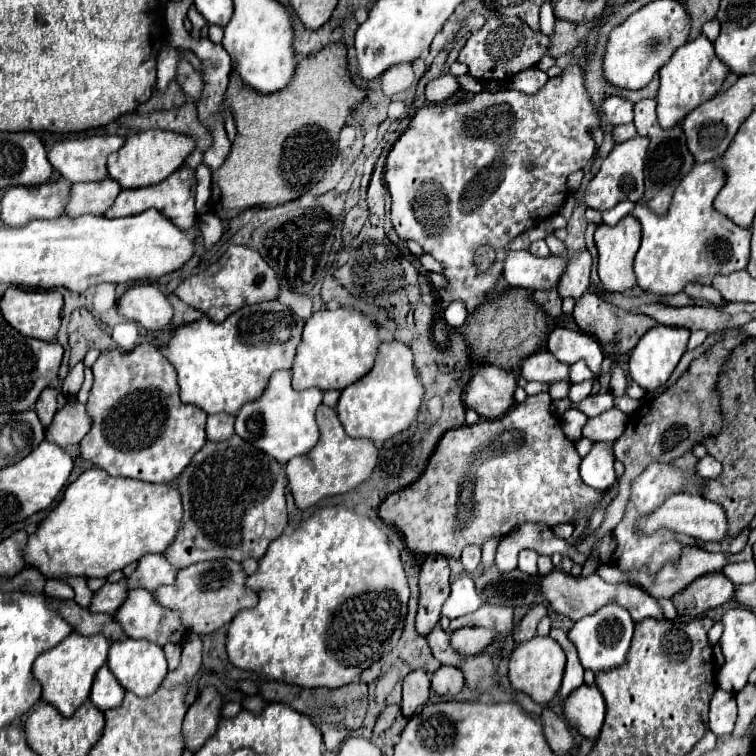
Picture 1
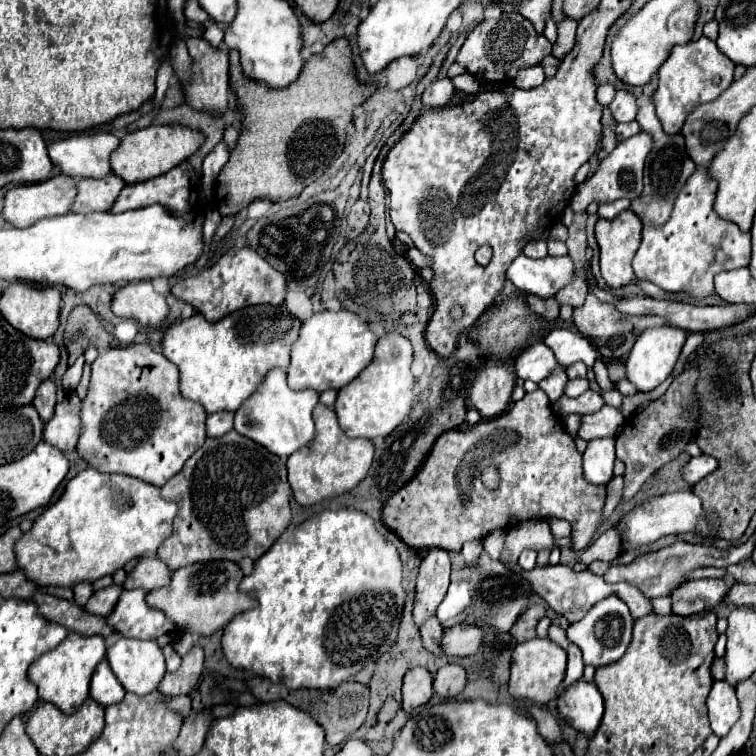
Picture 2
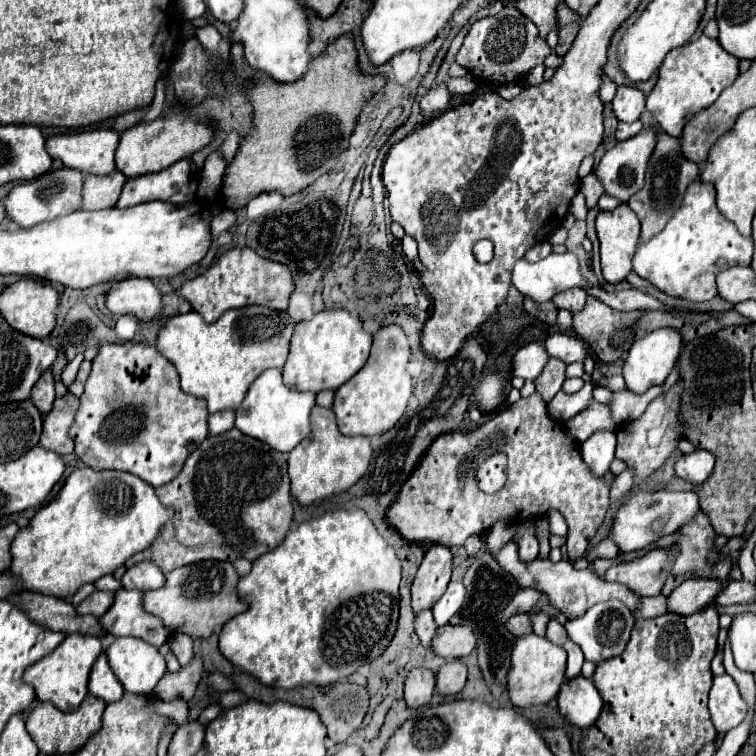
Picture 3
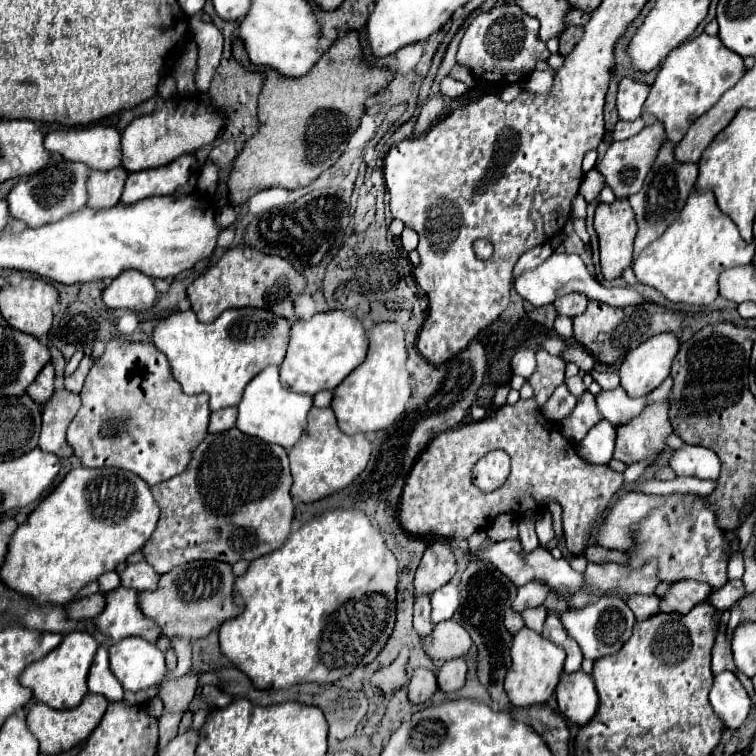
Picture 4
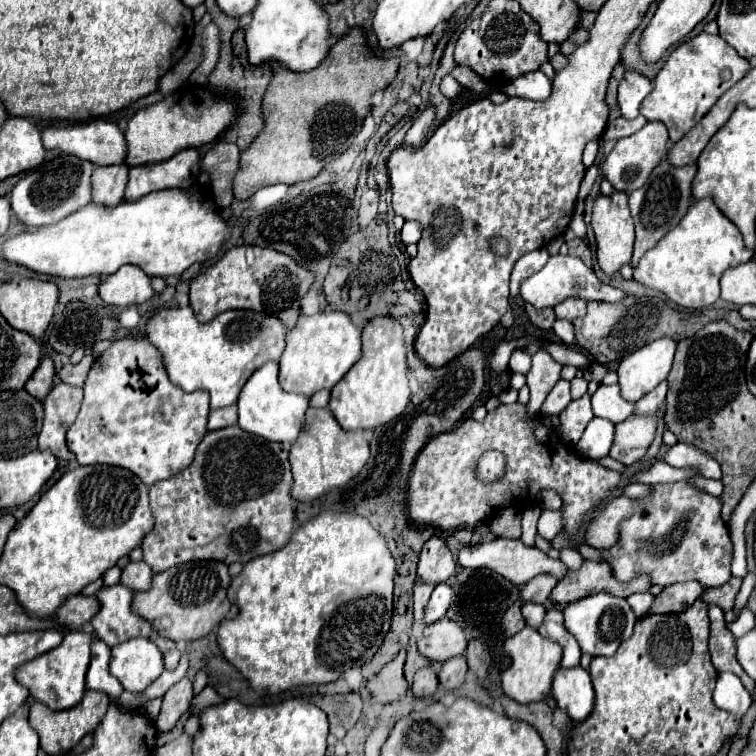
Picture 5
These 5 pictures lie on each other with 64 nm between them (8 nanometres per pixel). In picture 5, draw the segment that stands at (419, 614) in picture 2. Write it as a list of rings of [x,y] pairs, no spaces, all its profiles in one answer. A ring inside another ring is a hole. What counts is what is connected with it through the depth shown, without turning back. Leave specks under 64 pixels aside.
[[[432,536],[418,560],[418,584],[442,584],[456,574],[456,558],[448,550],[446,542],[438,536]]]

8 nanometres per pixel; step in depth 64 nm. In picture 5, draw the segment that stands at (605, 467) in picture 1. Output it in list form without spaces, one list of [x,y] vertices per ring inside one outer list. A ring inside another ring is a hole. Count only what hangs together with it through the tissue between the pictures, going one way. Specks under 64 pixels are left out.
[[[594,418],[584,430],[584,436],[576,444],[576,452],[590,460],[602,460],[608,456],[614,440],[614,424],[604,418]]]

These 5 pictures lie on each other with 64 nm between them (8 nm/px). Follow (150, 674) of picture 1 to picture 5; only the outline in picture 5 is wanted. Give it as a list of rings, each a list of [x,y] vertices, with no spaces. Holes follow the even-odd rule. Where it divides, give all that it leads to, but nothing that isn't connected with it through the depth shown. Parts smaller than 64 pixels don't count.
[[[130,638],[130,640],[126,640],[126,642],[122,642],[122,644],[118,644],[118,646],[112,648],[110,672],[120,680],[120,684],[124,686],[124,690],[144,692],[164,672],[162,652],[148,638]]]

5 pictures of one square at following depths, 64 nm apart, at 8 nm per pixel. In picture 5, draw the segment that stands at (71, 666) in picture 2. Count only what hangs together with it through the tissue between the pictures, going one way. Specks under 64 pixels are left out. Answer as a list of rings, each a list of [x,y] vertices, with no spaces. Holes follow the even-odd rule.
[[[70,630],[58,648],[38,656],[36,660],[16,670],[16,680],[30,690],[30,694],[52,710],[74,708],[86,692],[86,672],[92,656],[92,636],[82,630]]]

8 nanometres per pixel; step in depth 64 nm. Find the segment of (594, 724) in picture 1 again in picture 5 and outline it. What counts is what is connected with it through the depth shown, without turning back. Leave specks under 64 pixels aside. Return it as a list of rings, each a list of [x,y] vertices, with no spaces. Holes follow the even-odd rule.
[[[558,668],[552,684],[558,708],[566,710],[574,722],[582,722],[594,708],[594,688],[584,668]]]

